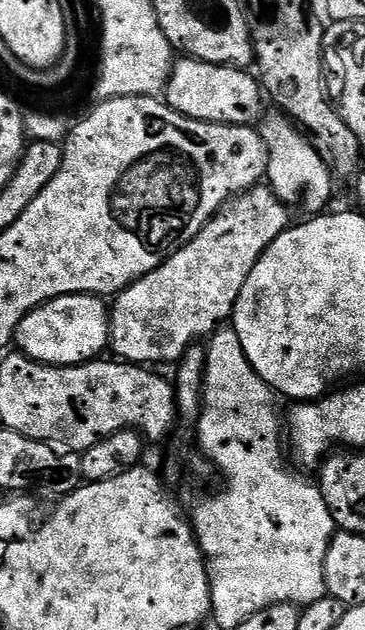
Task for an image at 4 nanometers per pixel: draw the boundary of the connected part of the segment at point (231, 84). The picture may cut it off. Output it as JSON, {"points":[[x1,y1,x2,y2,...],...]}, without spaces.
{"points":[[181,56,168,77,166,104,182,116,205,121,207,125,255,126,265,112,266,94,259,80,248,72,244,67,215,65,197,57]]}

